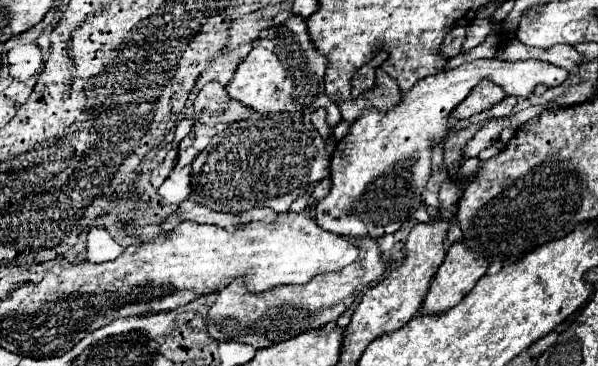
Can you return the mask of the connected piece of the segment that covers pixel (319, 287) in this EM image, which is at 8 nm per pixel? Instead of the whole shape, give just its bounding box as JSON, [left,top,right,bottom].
[208,238,390,348]

